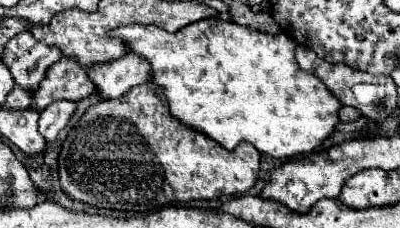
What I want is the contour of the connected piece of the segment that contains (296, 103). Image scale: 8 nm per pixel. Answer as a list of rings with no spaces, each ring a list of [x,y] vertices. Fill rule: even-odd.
[[[208,17],[186,25],[176,33],[166,33],[154,25],[122,25],[108,31],[110,37],[118,37],[138,57],[146,59],[152,69],[150,81],[158,85],[170,105],[172,117],[190,129],[202,131],[226,149],[234,149],[240,143],[254,145],[260,153],[274,159],[290,159],[306,155],[320,147],[320,143],[340,123],[338,109],[342,107],[318,79],[306,75],[294,59],[296,43],[280,33],[266,35],[254,29],[224,21],[220,17]]]

